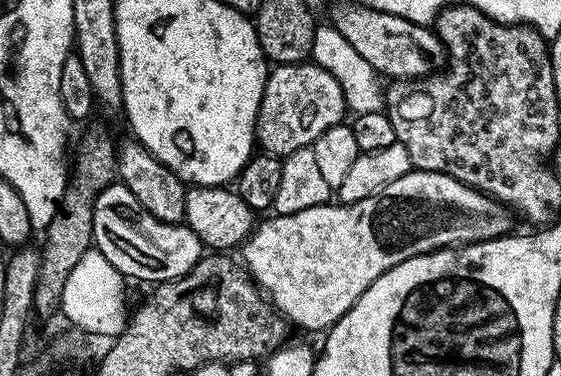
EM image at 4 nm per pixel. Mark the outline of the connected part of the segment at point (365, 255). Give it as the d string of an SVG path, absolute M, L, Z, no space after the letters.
M417 170L396 178L396 182L384 186L382 192L355 204L327 202L296 214L274 214L266 219L270 218L263 224L261 221L242 241L241 263L283 320L293 327L295 324L298 328L307 328L319 334L333 328L338 319L360 299L364 290L368 290L376 278L392 270L392 266L413 256L434 252L437 248L457 248L481 240L494 240L507 235L516 221L515 213L499 200L464 186L464 182L456 182L456 178L448 174Z

